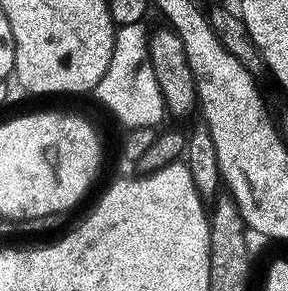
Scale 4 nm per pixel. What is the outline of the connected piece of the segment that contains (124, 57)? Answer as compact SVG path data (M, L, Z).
M144 23L126 25L116 32L114 57L110 61L110 69L106 69L106 77L96 86L94 95L112 110L112 115L125 129L138 130L147 127L159 128L160 122L166 119L166 110L162 89L158 78L151 67L148 42L150 31Z

